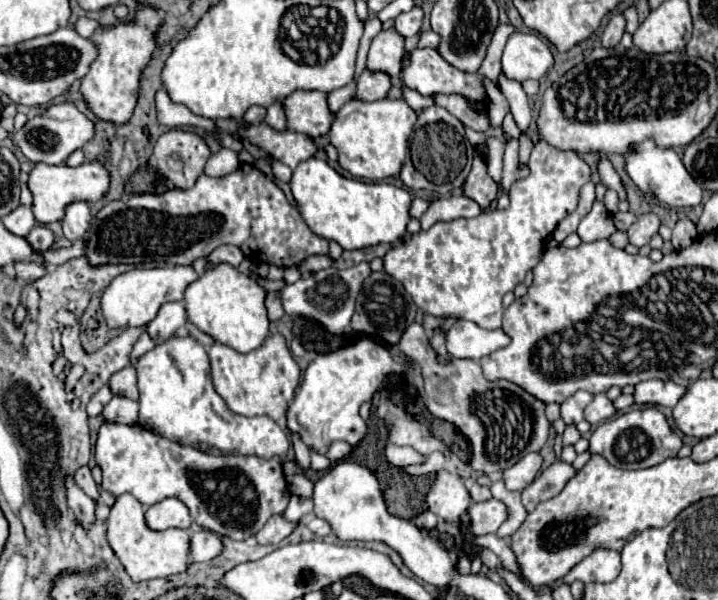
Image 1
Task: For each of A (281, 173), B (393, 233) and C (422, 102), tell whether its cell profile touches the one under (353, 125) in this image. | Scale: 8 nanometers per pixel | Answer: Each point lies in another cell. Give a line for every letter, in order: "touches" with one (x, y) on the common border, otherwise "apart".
A: apart
B: touches (369, 180)
C: touches (409, 106)

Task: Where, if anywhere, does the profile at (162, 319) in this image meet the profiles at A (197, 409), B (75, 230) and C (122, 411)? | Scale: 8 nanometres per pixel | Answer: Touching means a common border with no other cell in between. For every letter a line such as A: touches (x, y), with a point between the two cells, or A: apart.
A: touches (166, 339)
B: apart
C: apart

